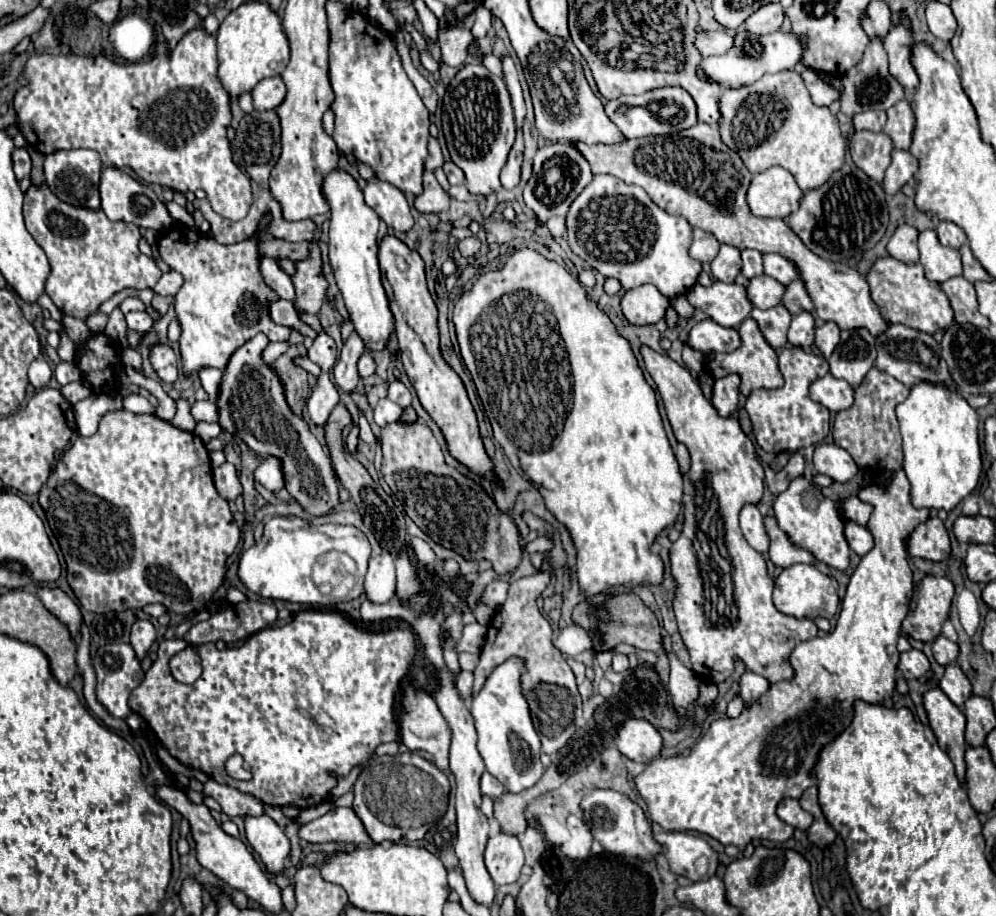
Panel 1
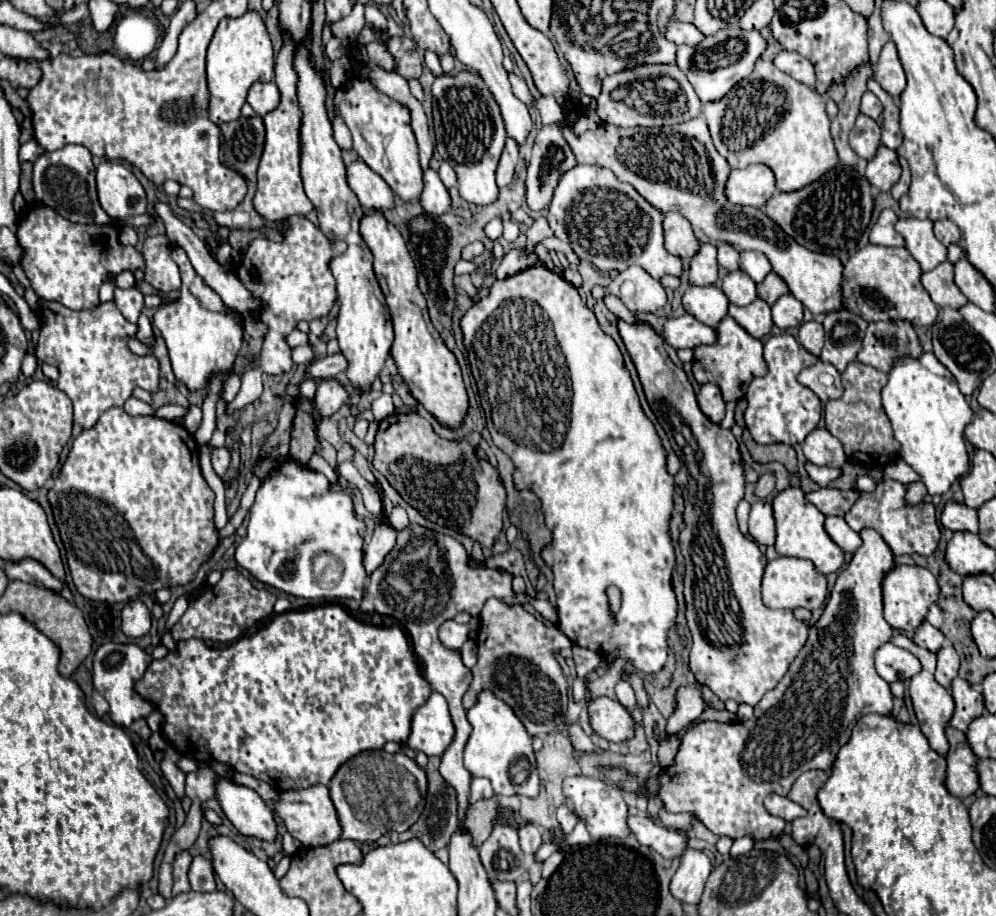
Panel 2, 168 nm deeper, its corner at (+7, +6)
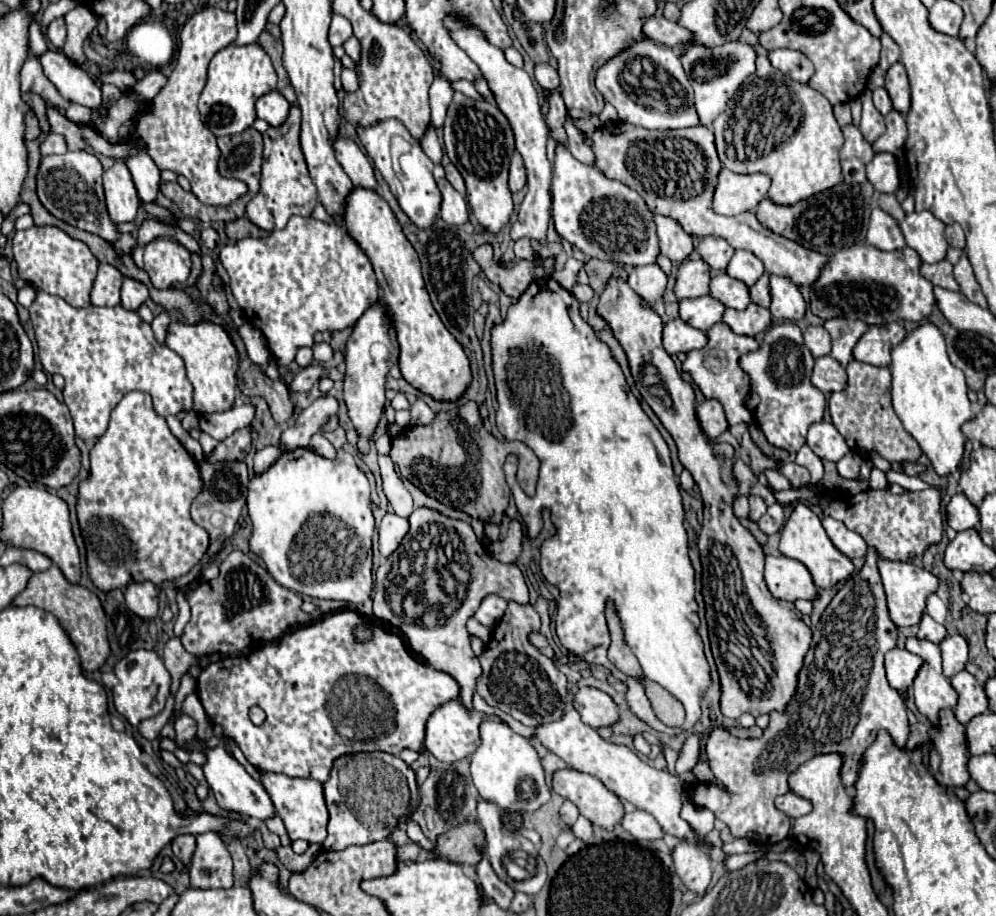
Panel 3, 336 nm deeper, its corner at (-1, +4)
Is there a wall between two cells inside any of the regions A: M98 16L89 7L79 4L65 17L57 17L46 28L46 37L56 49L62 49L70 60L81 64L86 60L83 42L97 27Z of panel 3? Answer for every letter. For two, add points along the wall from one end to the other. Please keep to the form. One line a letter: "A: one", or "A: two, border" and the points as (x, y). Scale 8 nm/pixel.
A: two, border (64, 17), (66, 38), (63, 49)

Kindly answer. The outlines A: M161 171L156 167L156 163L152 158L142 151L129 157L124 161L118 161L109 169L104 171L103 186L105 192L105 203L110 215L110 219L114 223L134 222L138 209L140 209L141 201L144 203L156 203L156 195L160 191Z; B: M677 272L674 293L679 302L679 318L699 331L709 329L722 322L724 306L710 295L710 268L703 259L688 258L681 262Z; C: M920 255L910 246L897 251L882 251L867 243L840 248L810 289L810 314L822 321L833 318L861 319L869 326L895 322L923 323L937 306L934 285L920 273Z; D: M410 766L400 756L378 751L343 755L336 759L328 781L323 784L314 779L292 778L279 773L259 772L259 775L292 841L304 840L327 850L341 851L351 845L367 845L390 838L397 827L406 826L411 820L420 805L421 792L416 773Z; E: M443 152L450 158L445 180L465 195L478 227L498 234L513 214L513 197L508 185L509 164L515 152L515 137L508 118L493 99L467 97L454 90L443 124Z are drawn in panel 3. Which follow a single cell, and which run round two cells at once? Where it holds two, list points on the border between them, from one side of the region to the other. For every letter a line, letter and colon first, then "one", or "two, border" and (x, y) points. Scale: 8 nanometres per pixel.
A: two, border (125, 162), (137, 190), (137, 195), (141, 200)
B: two, border (709, 294), (682, 298), (680, 300)
C: one
D: two, border (323, 784), (323, 796), (327, 807), (328, 820), (327, 834), (322, 846)
E: two, border (451, 161), (463, 178), (465, 194)

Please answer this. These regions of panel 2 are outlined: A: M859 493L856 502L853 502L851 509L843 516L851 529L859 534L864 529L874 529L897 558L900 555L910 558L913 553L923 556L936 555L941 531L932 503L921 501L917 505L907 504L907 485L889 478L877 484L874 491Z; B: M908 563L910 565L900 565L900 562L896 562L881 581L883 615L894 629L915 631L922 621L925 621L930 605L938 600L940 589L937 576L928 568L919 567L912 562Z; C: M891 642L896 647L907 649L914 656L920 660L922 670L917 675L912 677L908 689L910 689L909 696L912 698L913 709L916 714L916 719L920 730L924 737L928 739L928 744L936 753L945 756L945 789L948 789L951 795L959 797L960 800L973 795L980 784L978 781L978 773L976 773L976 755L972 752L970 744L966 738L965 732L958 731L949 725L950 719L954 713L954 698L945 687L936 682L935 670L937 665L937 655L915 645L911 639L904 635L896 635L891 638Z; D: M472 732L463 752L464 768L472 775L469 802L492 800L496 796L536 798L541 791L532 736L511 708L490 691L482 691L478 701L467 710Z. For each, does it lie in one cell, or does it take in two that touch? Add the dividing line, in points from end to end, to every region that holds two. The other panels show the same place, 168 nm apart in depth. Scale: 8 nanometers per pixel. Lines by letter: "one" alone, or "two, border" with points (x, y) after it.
A: one
B: one
C: two, border (948, 724), (944, 727), (945, 737), (948, 741), (945, 755)
D: two, border (472, 778), (483, 777), (486, 779), (495, 796)

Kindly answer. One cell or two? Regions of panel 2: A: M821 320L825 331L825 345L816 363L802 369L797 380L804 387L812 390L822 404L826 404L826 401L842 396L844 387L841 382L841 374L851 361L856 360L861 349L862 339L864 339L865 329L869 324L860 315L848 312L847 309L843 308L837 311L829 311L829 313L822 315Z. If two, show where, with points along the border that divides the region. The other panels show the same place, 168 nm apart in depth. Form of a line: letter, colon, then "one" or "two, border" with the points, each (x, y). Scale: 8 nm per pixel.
A: two, border (819, 358), (829, 362), (841, 373)

